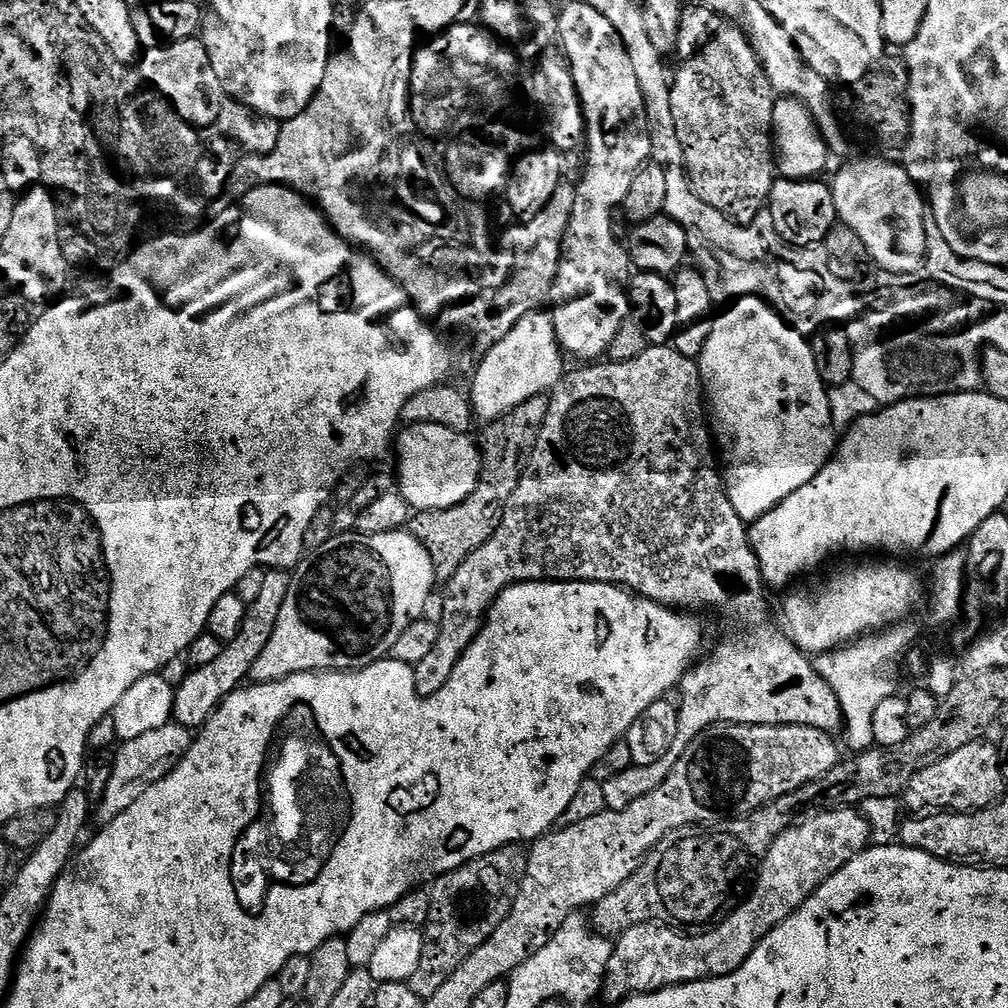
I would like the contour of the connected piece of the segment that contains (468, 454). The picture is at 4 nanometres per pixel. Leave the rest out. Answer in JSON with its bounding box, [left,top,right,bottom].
[398,424,480,512]

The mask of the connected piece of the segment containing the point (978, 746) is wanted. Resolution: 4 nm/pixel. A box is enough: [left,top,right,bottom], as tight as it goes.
[906,739,1005,812]

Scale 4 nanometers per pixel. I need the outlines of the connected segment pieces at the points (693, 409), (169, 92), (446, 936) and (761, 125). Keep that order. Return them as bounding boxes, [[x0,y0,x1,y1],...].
[[414,346,845,812],[138,38,226,130],[406,846,528,1000],[670,26,778,225]]

